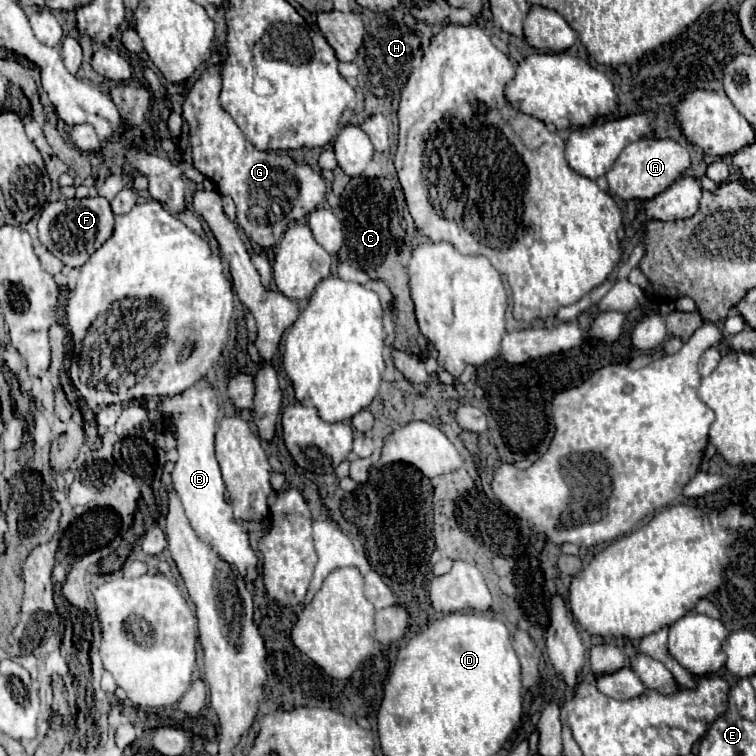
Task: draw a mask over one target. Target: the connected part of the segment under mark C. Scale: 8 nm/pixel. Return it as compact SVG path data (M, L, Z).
M352 178L340 196L340 208L344 212L344 244L348 248L350 264L364 270L370 278L382 280L394 296L394 338L392 348L416 354L420 358L428 356L428 340L418 330L414 318L414 306L410 300L408 272L406 264L410 260L412 244L406 242L406 232L398 222L396 202L388 184L376 178Z

